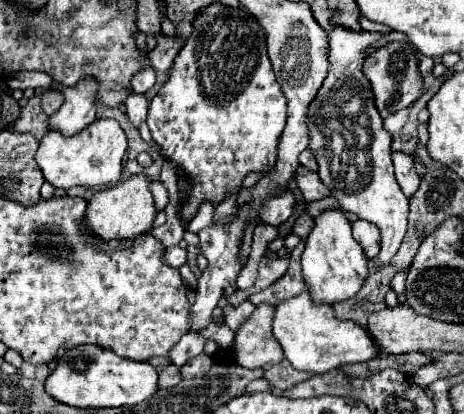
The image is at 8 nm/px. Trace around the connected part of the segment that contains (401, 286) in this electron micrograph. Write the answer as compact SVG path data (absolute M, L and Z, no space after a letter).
M397 273L397 277L393 279L393 291L397 293L399 305L407 305L407 299L405 299L405 275L407 273Z

